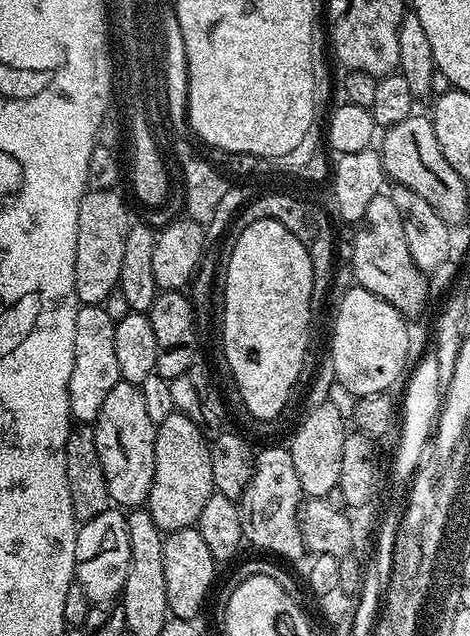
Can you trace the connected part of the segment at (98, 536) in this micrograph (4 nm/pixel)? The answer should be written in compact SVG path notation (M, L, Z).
M111 507L103 511L103 515L95 515L95 519L84 522L77 530L73 575L90 602L113 603L120 598L131 563L131 543L127 539L125 518L126 514L120 508Z

